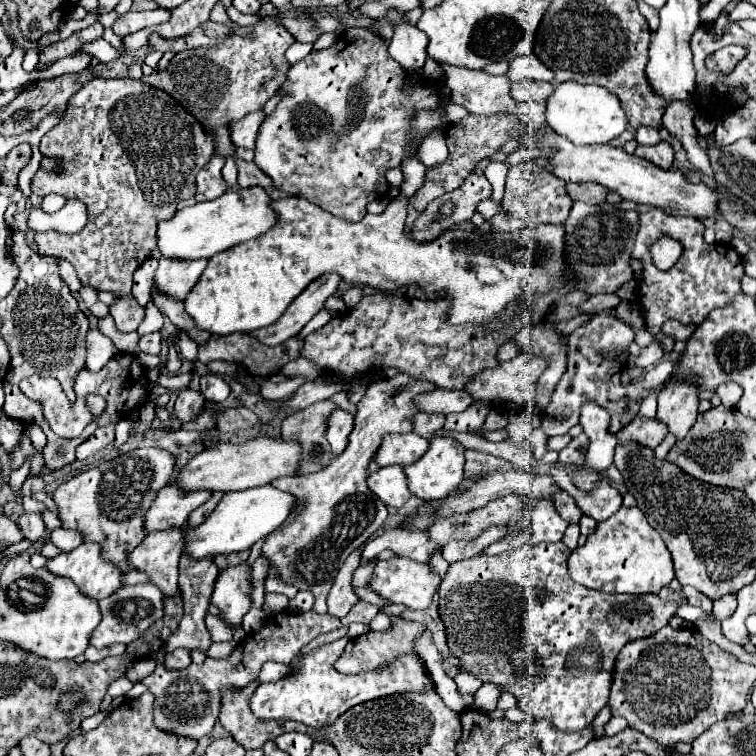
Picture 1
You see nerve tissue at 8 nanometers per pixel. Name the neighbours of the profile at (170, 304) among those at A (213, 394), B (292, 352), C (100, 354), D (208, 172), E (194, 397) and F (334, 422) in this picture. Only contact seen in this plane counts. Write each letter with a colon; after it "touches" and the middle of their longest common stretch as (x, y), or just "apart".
A: apart
B: touches (205, 341)
C: apart
D: apart
E: apart
F: apart

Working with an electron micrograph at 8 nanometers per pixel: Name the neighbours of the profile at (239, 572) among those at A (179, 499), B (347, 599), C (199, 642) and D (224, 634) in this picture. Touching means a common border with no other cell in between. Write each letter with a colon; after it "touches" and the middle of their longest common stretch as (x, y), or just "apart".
A: apart
B: apart
C: touches (214, 586)
D: touches (224, 622)

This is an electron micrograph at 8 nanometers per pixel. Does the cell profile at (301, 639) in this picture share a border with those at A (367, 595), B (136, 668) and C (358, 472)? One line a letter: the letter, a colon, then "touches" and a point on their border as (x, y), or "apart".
A: touches (369, 603)
B: touches (150, 673)
C: touches (318, 612)

